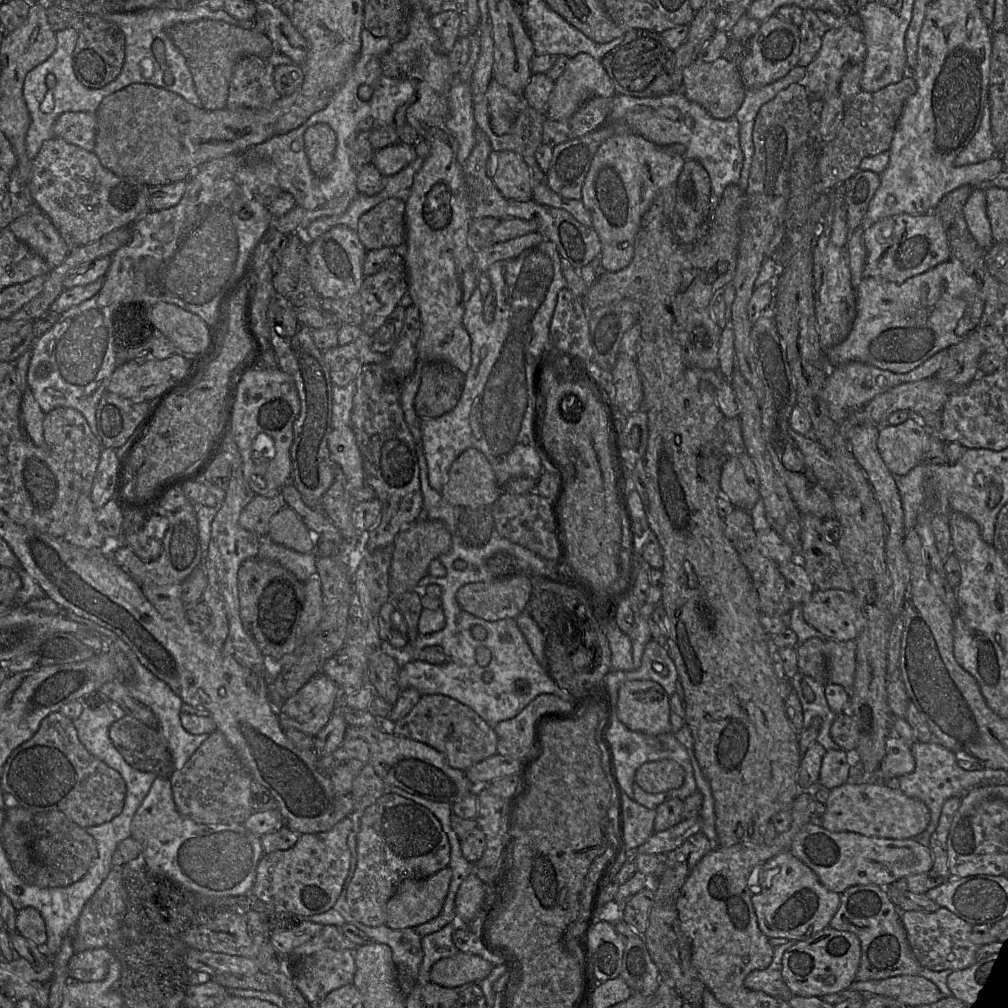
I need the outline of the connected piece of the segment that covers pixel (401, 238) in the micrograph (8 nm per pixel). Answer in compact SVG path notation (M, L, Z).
M389 198L360 217L357 235L367 251L405 243L405 210L406 202Z

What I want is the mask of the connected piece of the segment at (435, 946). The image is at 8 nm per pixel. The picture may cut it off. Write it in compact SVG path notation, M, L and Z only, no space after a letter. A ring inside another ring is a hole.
M453 920L441 930L422 937L423 959L417 975L417 984L425 985L430 982L430 970L435 962L459 952L453 943L452 934L460 926L462 925L458 920Z

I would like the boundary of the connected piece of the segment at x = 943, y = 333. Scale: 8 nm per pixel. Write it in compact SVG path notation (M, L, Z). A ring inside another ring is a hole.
M955 258L902 283L865 276L855 287L855 295L857 312L849 334L841 343L825 350L831 367L857 361L894 372L909 372L939 351L968 339L986 325L985 300L980 283Z

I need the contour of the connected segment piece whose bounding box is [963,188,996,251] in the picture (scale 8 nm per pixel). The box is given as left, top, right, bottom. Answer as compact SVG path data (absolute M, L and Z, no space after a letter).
M975 188L972 191L965 203L963 216L971 235L985 251L996 244L987 215L985 190Z

